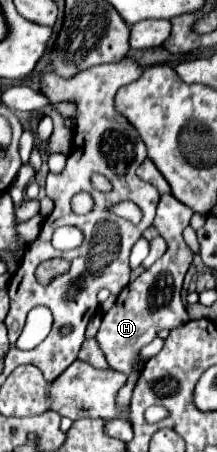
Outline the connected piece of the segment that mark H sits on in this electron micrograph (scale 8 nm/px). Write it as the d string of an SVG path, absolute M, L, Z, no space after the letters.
M171 194L161 196L153 226L167 240L169 248L149 270L145 270L141 276L137 276L133 282L129 282L121 290L113 308L103 314L101 328L97 332L97 342L107 358L107 364L113 370L119 370L127 376L135 370L141 370L143 368L143 362L139 362L141 348L147 346L159 334L159 330L179 326L189 320L187 310L181 302L181 284L183 284L185 272L191 264L193 252L185 244L181 232L185 226L189 226L191 216L193 216L193 210L189 206L181 204L175 196L171 196Z

